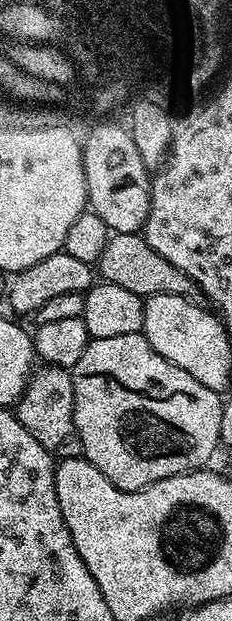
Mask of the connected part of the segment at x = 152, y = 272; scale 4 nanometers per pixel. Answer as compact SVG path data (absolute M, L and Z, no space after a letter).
M119 232L110 235L99 261L99 276L104 283L123 286L123 290L131 290L131 294L142 298L155 294L175 294L187 298L193 304L201 304L203 300L200 286L187 274L183 274L179 266L171 266L167 258L151 250L144 235L136 232Z

